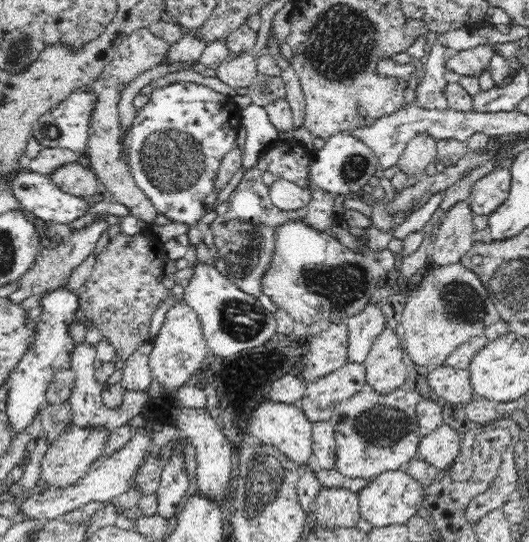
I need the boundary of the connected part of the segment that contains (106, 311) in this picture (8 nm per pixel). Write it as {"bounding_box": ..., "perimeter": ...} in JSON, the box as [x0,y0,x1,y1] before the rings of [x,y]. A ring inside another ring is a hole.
{"bounding_box":[78,232,171,360],"perimeter":[[[140,232],[133,236],[120,234],[109,241],[106,249],[97,257],[92,276],[87,283],[78,291],[79,305],[87,317],[86,327],[93,322],[97,324],[99,330],[116,348],[115,360],[127,359],[138,347],[152,341],[150,328],[153,312],[160,305],[162,300],[171,294],[161,285],[161,277],[165,272],[166,256],[165,244],[157,238],[147,238]]]}

